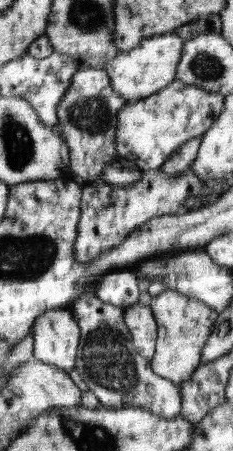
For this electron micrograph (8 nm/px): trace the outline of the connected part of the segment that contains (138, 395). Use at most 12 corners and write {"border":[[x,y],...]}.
{"border":[[92,292],[69,307],[80,324],[76,370],[109,408],[170,419],[181,388],[132,343],[123,308]]}

